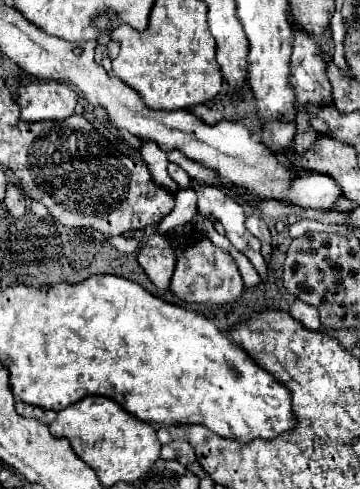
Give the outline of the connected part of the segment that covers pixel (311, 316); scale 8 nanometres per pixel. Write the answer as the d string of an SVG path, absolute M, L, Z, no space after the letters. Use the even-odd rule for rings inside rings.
M295 300L293 306L289 308L289 314L295 320L299 320L305 328L309 328L309 330L321 328L321 324L319 324L319 312L317 312L315 306L309 306L309 304L303 304L301 300Z

